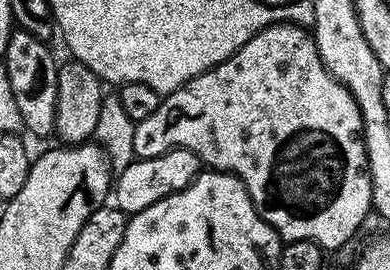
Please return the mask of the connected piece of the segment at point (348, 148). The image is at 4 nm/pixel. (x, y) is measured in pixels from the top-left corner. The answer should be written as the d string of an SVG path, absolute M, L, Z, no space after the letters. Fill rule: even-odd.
M268 25L259 31L235 55L231 55L215 68L201 73L185 85L179 86L174 93L166 93L159 103L159 111L151 116L136 122L134 127L134 155L137 159L163 155L172 149L186 149L201 160L202 166L218 173L234 173L245 185L245 190L251 195L251 203L259 211L259 215L271 226L282 242L313 241L320 245L322 250L341 249L361 229L365 216L370 215L373 209L372 181L369 174L367 147L364 139L364 119L352 97L351 91L329 73L320 58L316 47L314 34L303 25Z

